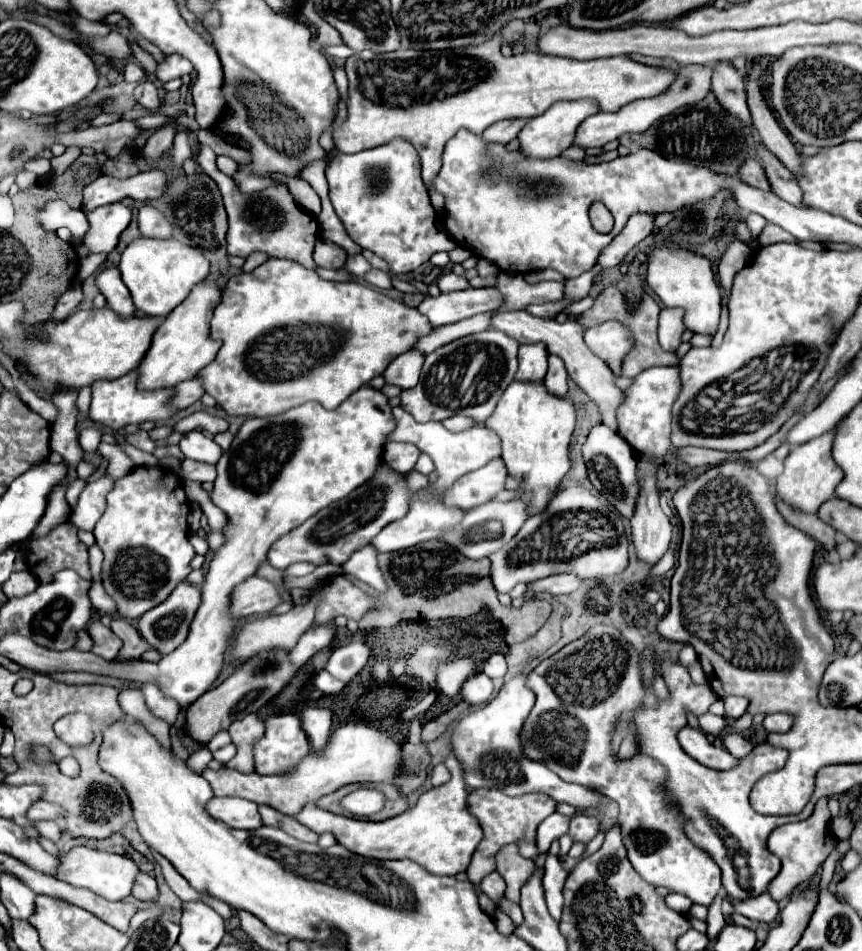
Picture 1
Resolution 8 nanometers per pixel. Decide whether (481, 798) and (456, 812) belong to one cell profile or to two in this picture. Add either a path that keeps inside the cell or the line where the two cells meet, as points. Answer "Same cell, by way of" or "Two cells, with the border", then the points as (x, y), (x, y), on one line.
Two cells, with the border (466, 872), (470, 866), (472, 855), (483, 837), (483, 831), (478, 820), (473, 815), (470, 815), (470, 812), (467, 810), (467, 794), (469, 791)

